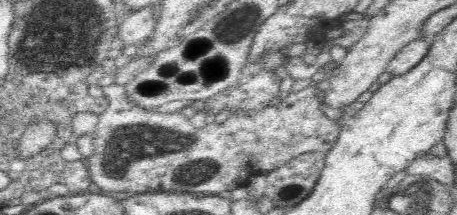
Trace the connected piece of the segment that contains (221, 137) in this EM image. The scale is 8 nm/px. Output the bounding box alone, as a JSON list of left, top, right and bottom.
[85,84,342,199]

